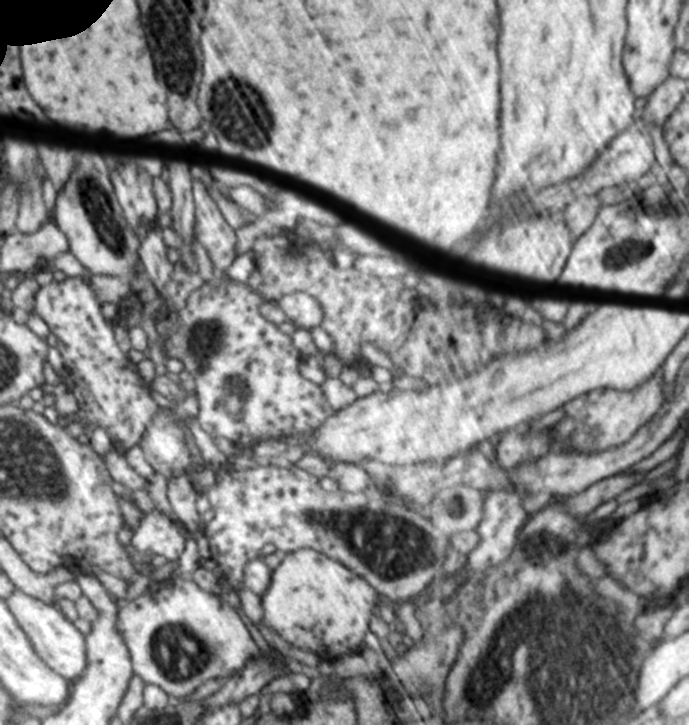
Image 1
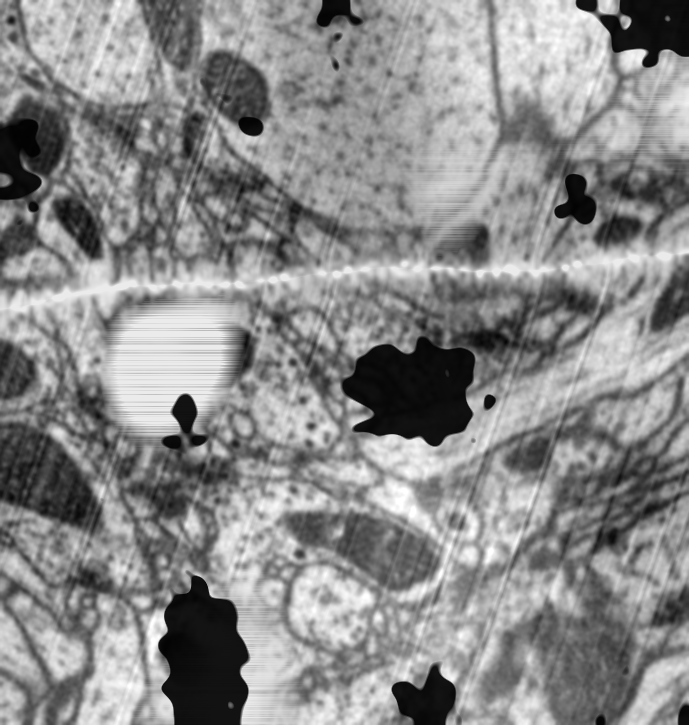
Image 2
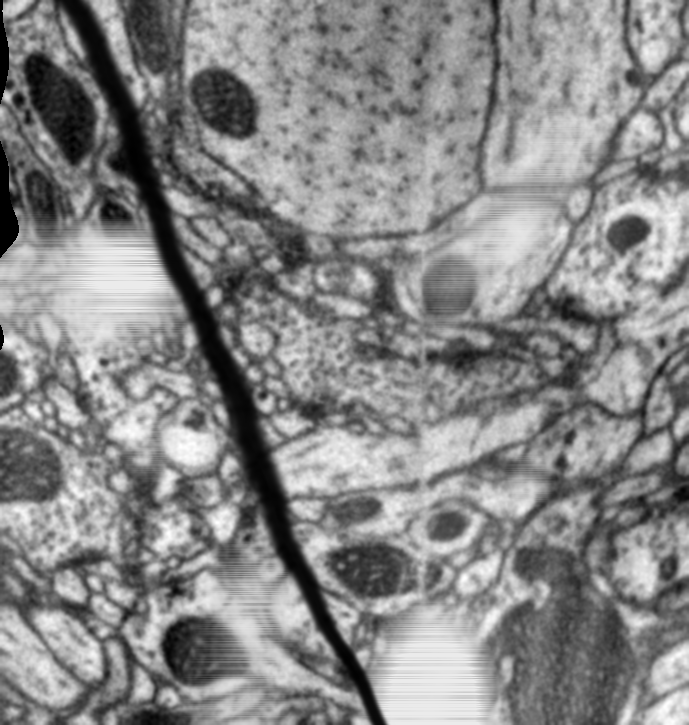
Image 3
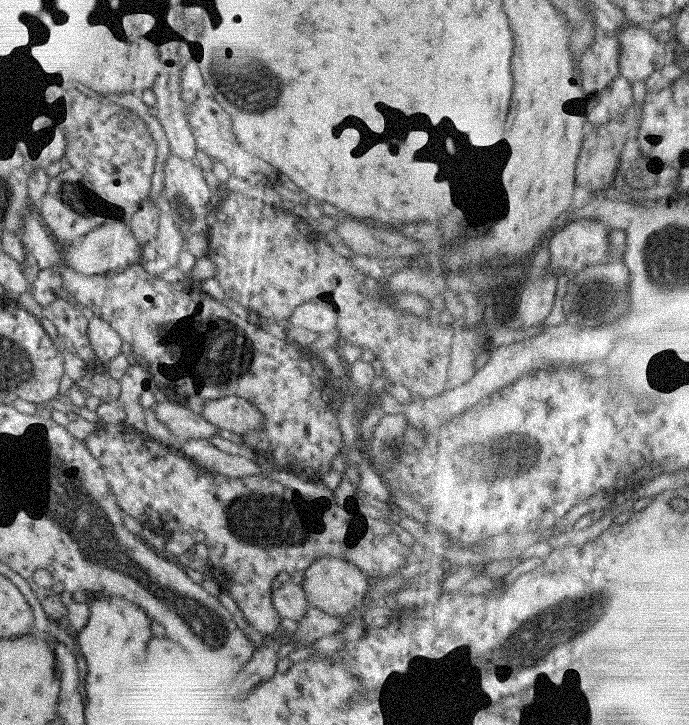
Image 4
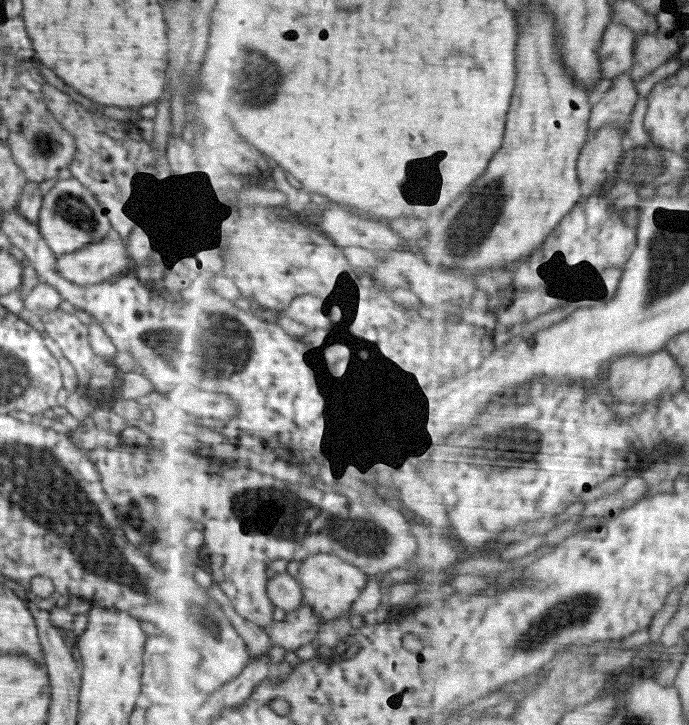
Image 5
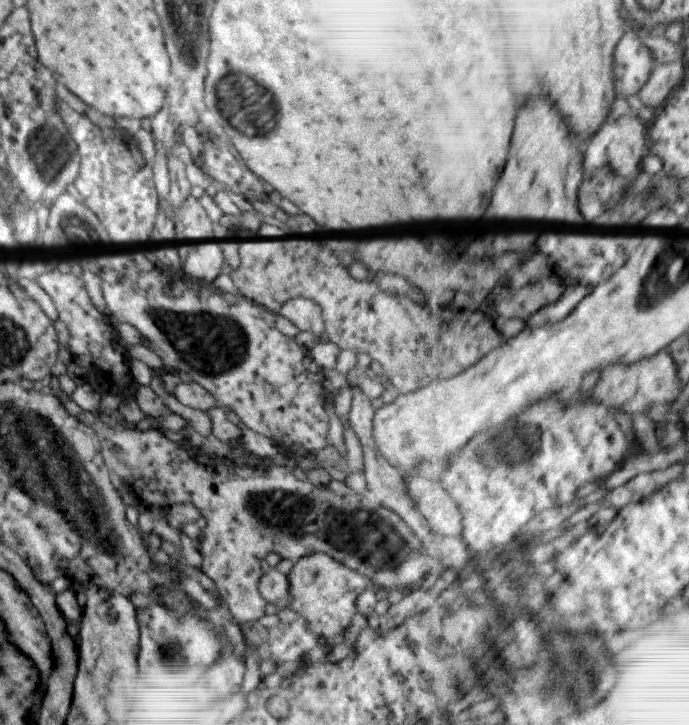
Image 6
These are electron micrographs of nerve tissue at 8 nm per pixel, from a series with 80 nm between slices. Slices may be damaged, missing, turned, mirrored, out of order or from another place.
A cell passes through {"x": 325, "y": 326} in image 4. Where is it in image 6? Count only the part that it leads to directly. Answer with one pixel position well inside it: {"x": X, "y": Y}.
{"x": 304, "y": 313}

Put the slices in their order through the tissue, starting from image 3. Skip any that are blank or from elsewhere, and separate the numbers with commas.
3, 1, 2, 6, 5, 4

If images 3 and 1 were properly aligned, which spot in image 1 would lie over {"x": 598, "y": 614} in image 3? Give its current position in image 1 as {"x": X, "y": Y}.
{"x": 610, "y": 600}

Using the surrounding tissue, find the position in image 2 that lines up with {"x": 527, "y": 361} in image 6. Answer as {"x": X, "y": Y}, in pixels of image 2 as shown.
{"x": 537, "y": 376}

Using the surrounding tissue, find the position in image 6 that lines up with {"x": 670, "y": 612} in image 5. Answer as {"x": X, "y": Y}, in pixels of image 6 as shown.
{"x": 669, "y": 615}

